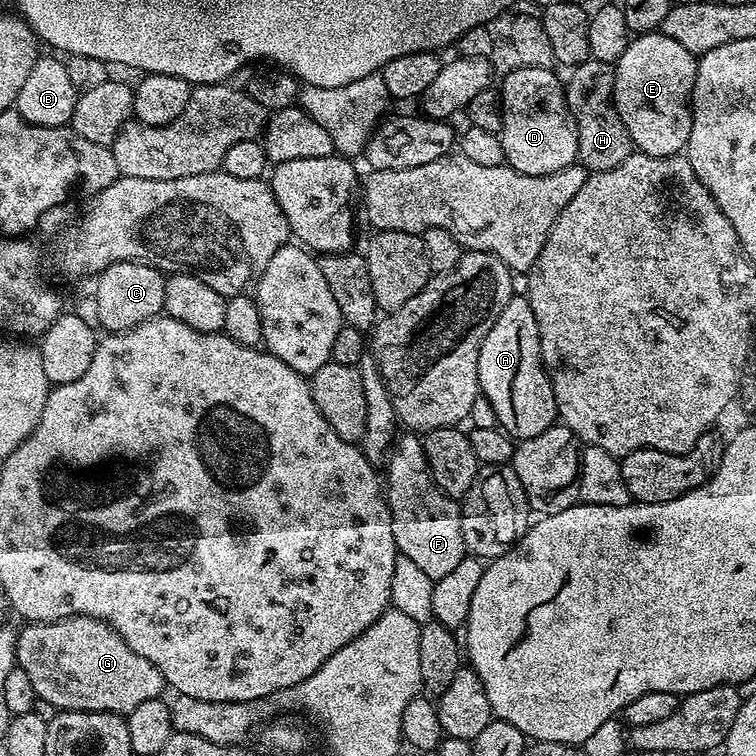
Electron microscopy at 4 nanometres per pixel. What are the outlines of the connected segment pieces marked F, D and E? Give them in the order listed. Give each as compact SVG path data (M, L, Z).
M416 434L404 435L408 436L401 435L395 441L386 460L386 499L388 512L392 515L396 551L399 555L410 558L423 569L423 573L437 582L450 574L466 557L460 504L453 497L447 496L432 480L421 437Z
M514 68L499 85L504 103L504 121L498 133L507 167L531 176L561 172L578 160L578 130L564 97L564 84L552 68Z
M645 32L629 39L622 58L614 67L614 102L626 130L630 134L633 145L647 156L674 156L683 153L688 147L690 126L692 125L692 87L696 81L698 60L686 46L674 42L674 38L666 38L664 33Z

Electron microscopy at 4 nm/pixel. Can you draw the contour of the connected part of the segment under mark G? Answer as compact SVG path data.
M71 616L49 624L28 622L16 638L16 663L26 670L37 697L65 712L113 712L119 716L134 711L142 702L163 697L166 685L162 674L138 654L134 654L121 636L103 620L89 616Z

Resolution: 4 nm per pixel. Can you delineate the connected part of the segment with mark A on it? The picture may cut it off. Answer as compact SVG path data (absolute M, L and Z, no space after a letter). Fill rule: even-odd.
M513 295L506 310L498 314L498 322L490 326L478 354L478 382L483 399L488 399L496 415L495 423L513 437L521 441L534 438L557 423L554 390L540 353L538 322L534 322L527 295Z

